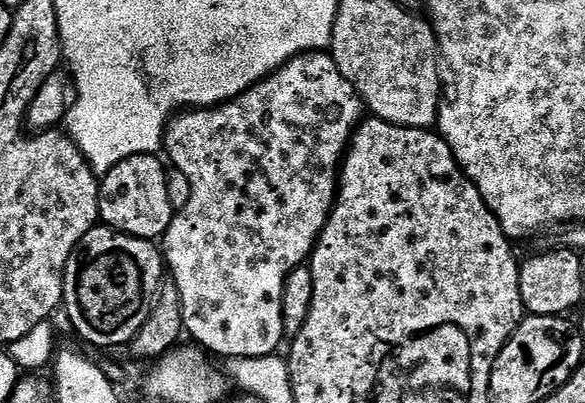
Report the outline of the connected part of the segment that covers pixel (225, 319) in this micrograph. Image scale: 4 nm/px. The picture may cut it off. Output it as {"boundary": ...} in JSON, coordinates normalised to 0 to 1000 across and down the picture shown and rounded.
{"boundary":[[[535,129],[530,134],[511,134],[506,144],[497,144],[487,164],[477,164],[468,181],[458,186],[446,203],[441,203],[429,213],[424,223],[405,236],[403,243],[397,243],[390,253],[378,253],[373,263],[359,263],[354,268],[323,268],[296,290],[294,300],[287,305],[287,320],[280,325],[280,342],[277,350],[279,380],[287,380],[285,400],[296,402],[299,419],[311,437],[318,437],[318,447],[325,457],[325,496],[316,511],[306,514],[294,533],[294,551],[287,561],[287,571],[282,573],[277,593],[277,638],[284,653],[285,677],[294,680],[292,707],[297,712],[301,730],[308,737],[308,772],[311,774],[311,794],[315,797],[315,816],[320,836],[337,861],[347,864],[357,881],[368,883],[368,878],[378,878],[383,893],[409,893],[414,888],[456,888],[470,881],[472,868],[479,859],[479,846],[489,839],[485,826],[485,787],[482,784],[482,725],[485,722],[485,700],[496,685],[496,675],[508,670],[511,660],[521,658],[532,643],[533,618],[538,615],[542,596],[547,593],[547,578],[554,571],[554,558],[561,553],[561,541],[568,531],[568,509],[574,501],[578,489],[578,414],[583,409],[585,395],[595,370],[595,355],[600,352],[603,330],[610,313],[619,300],[619,256],[614,236],[609,233],[609,223],[600,213],[598,201],[591,199],[590,189],[585,189],[574,164],[573,151],[561,129]]]}

